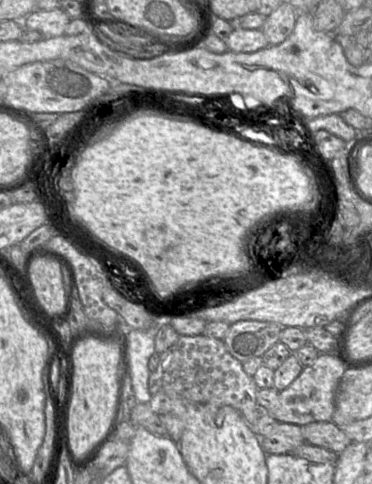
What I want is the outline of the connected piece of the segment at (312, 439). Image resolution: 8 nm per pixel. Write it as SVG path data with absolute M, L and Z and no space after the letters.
M332 421L312 422L301 426L305 442L326 448L336 454L341 453L351 440Z

